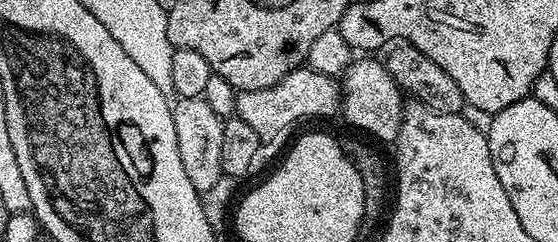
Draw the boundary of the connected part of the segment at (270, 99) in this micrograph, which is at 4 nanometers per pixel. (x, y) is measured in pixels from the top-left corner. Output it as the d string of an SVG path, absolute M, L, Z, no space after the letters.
M308 66L290 72L276 86L268 86L264 90L248 90L238 92L237 119L248 122L252 130L256 130L259 141L274 140L289 124L297 120L310 120L313 116L330 116L340 108L340 84L335 77L316 74Z

